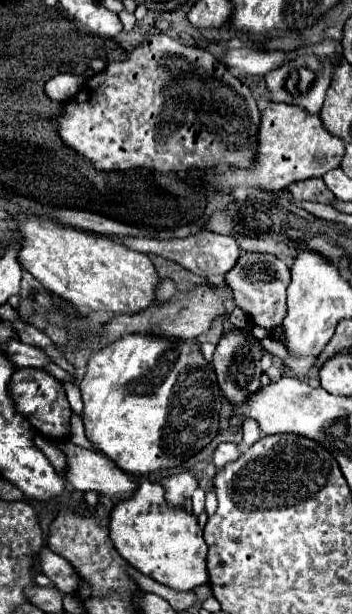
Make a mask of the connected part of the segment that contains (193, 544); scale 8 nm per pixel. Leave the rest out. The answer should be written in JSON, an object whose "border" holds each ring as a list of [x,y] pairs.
{"border":[[[139,476],[138,480],[138,491],[130,499],[120,501],[110,515],[110,539],[116,551],[140,573],[174,591],[192,591],[194,587],[208,583],[208,547],[202,539],[198,519],[192,513],[186,513],[186,509],[168,507],[160,484],[144,476]]]}

